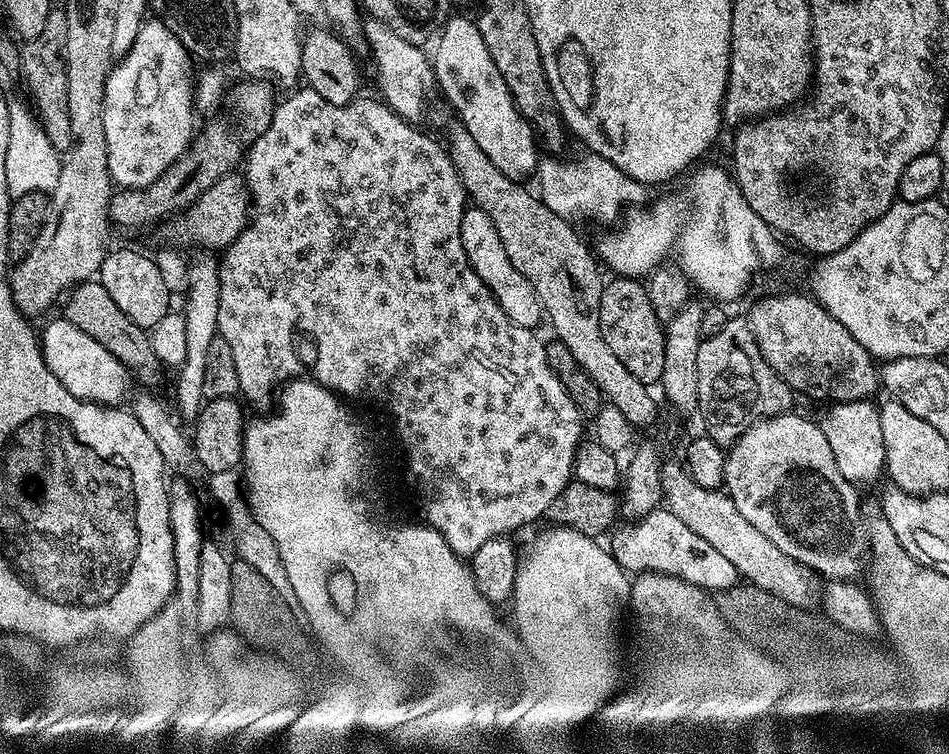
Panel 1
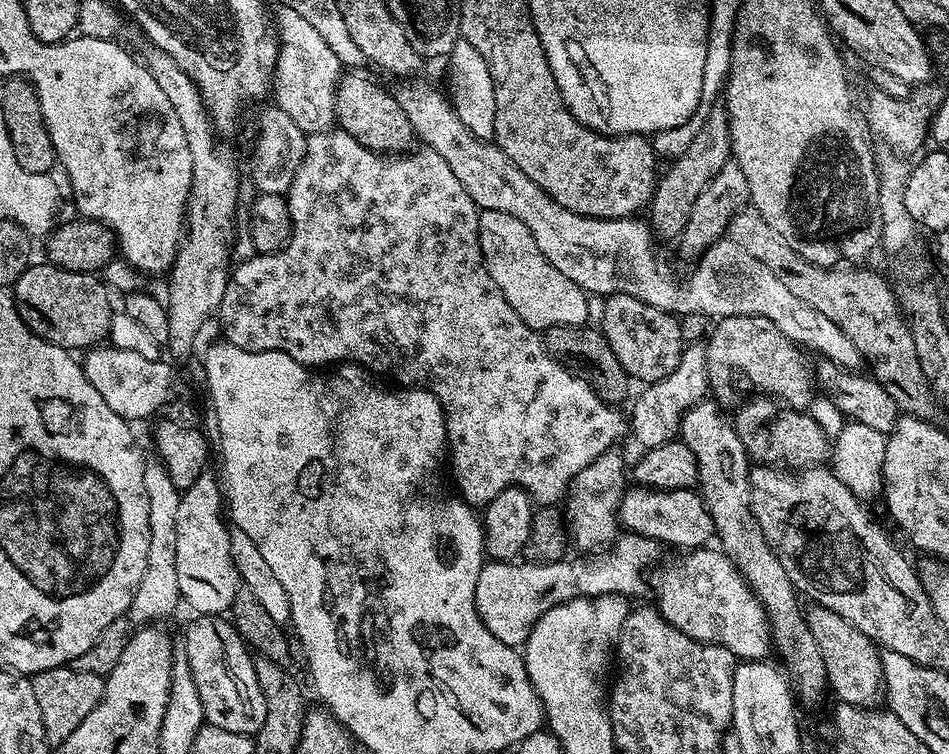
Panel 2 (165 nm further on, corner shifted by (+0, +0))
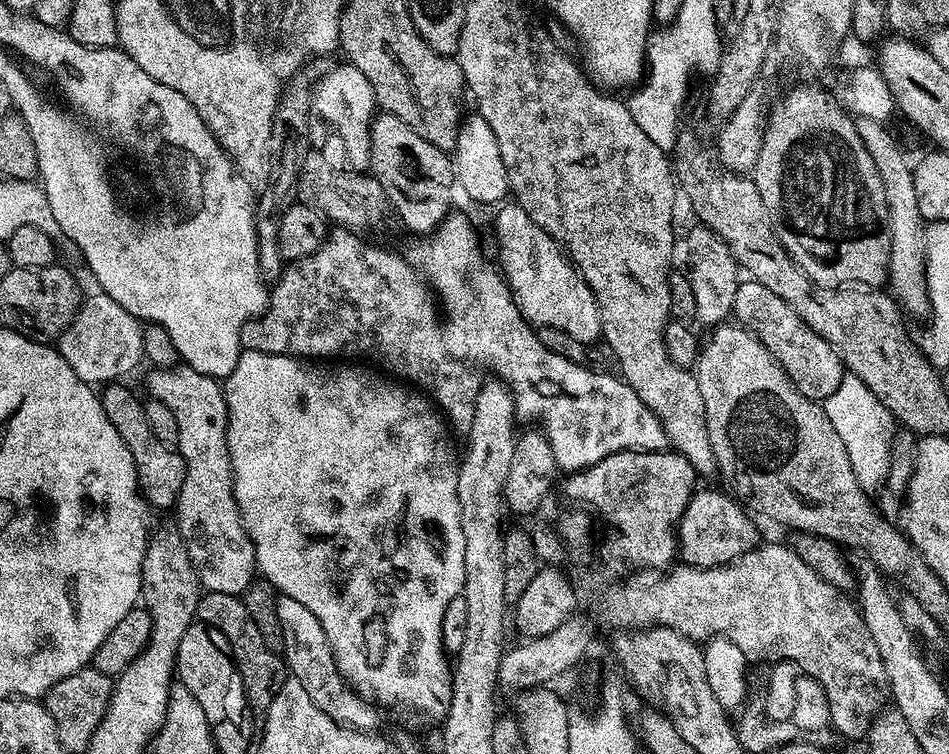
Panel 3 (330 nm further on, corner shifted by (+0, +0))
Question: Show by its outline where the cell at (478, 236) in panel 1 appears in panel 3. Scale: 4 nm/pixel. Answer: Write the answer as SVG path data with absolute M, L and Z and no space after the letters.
M508 203L499 209L501 212L496 216L496 244L500 247L500 262L504 266L502 275L516 298L516 305L520 308L521 314L533 326L541 328L554 326L558 330L566 330L566 334L570 334L570 338L578 338L578 342L583 344L597 343L602 336L600 311L590 286L586 286L586 282L580 277L575 264L568 259L564 249L557 244L555 238L540 229L534 222L534 218L530 218L530 214L526 214L526 210L522 210L520 204Z

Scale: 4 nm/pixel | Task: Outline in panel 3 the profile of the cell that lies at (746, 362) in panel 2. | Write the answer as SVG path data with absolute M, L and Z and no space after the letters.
M745 279L734 294L732 316L735 323L753 332L762 346L770 350L782 370L786 370L793 386L806 394L806 398L822 402L830 398L834 390L838 390L838 382L842 382L846 369L834 346L830 346L830 342L826 342L826 338L822 338L814 330L810 330L810 326L802 322L800 315L782 298L778 298L778 294L774 294L774 290L766 290L766 286L762 286L762 282L757 280Z

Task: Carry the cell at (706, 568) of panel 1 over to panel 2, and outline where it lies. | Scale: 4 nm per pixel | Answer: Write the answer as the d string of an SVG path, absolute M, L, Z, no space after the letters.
M625 531L619 533L612 542L610 554L607 551L599 551L596 555L578 556L578 559L552 560L550 563L540 561L489 561L479 572L478 582L475 583L475 608L480 620L487 629L499 641L506 645L518 648L528 639L529 630L536 624L538 618L547 610L568 600L576 600L578 597L594 597L604 595L631 596L643 590L642 568L646 567L660 551L658 542L634 532Z

